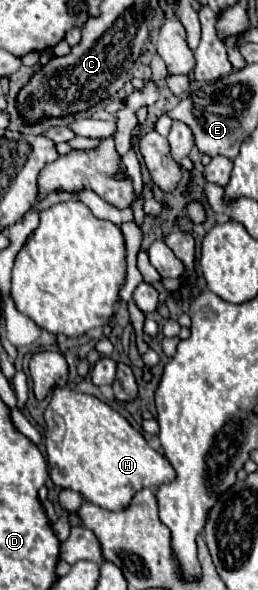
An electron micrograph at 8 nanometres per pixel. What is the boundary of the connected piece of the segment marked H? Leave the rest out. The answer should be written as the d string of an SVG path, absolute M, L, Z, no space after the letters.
M56 388L56 390L52 392L52 400L50 400L50 404L48 404L46 412L44 412L44 418L46 418L46 454L48 454L48 470L50 470L52 482L54 482L58 488L70 488L70 490L80 492L80 494L84 496L84 500L88 500L88 502L92 502L92 504L96 504L96 506L102 506L102 508L106 508L106 510L124 510L124 508L130 506L132 496L134 496L136 492L140 492L142 488L158 488L160 484L170 484L170 482L176 478L176 472L172 472L172 466L168 464L168 460L164 460L164 454L152 450L152 448L148 446L148 442L144 440L144 436L142 436L138 430L134 430L134 428L130 426L130 422L128 422L122 414L118 414L114 408L110 408L110 406L104 404L102 400L98 400L96 396L80 394L80 392L68 390L68 388Z

